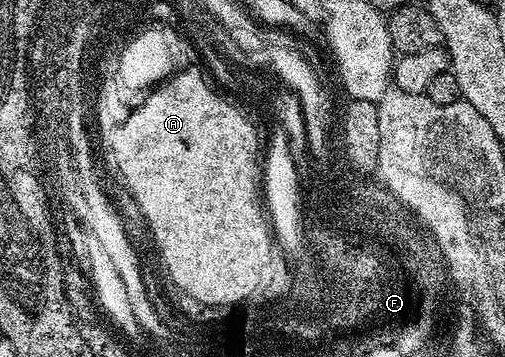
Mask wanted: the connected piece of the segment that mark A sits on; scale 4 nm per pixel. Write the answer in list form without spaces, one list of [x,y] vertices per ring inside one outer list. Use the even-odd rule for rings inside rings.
[[[190,66],[186,76],[175,72],[169,77],[164,86],[160,86],[155,92],[147,92],[143,102],[130,113],[130,117],[119,124],[112,133],[112,154],[118,155],[118,165],[121,172],[126,172],[126,181],[134,188],[135,195],[139,196],[140,203],[148,210],[150,225],[154,227],[159,240],[160,250],[158,259],[170,276],[171,282],[184,294],[196,298],[196,302],[216,304],[220,300],[235,301],[241,305],[250,299],[258,288],[260,276],[264,274],[264,268],[271,262],[272,249],[276,241],[272,235],[272,225],[268,219],[268,213],[264,207],[264,168],[260,163],[260,144],[258,148],[258,132],[250,128],[246,120],[242,120],[242,112],[234,104],[225,100],[227,97],[221,91],[213,92],[210,84],[198,73],[197,67]]]

